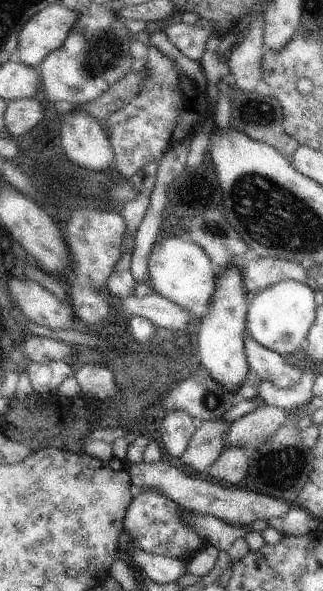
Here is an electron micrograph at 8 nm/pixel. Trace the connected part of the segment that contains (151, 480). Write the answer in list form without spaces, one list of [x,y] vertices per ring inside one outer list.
[[[116,438],[112,442],[113,457],[126,463],[132,486],[142,486],[145,489],[159,489],[168,498],[187,507],[189,510],[203,515],[214,515],[220,521],[228,523],[228,525],[248,527],[256,519],[266,519],[268,521],[272,517],[284,517],[293,506],[287,501],[274,499],[268,495],[256,494],[249,490],[231,488],[226,485],[221,486],[220,484],[211,483],[208,478],[191,477],[175,466],[171,467],[161,461],[155,464],[147,464],[143,461],[138,465],[131,465],[124,459],[129,444],[130,439],[125,438]]]

